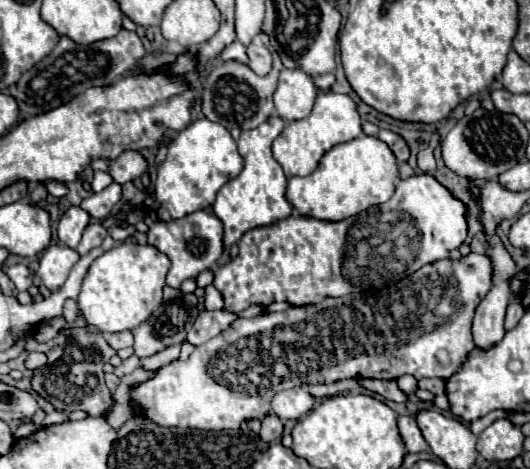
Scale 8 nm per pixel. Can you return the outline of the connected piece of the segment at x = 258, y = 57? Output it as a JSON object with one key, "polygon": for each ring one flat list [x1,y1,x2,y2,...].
{"polygon":[[252,41,248,45,248,57,250,57,248,67,256,75,268,75,272,71,272,55,270,55,270,51,262,43,254,43]]}

